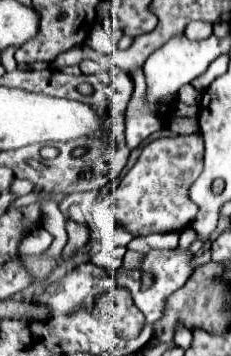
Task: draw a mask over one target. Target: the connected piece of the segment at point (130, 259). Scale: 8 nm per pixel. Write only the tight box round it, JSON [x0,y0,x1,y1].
[122,250,144,270]

